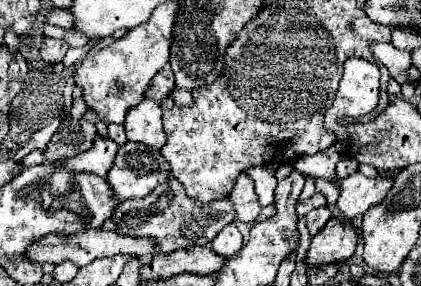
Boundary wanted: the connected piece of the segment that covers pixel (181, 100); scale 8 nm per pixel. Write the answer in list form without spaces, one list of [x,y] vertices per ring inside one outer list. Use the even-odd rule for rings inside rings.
[[[174,89],[172,91],[172,99],[174,99],[174,103],[178,105],[178,107],[188,107],[188,105],[194,105],[194,97],[192,97],[192,93],[190,91],[186,91],[186,89]]]

